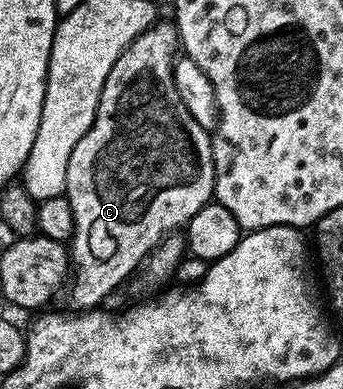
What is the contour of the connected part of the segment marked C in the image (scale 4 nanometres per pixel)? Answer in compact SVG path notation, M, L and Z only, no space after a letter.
M159 19L144 30L127 49L122 50L120 59L108 71L108 79L104 83L104 91L100 95L100 103L96 107L96 119L92 127L76 143L72 151L72 159L68 159L68 179L66 180L65 197L72 203L74 215L74 239L69 242L70 259L72 262L72 284L70 289L70 301L75 310L89 311L101 306L102 300L117 287L121 281L126 281L134 272L139 272L140 266L146 257L162 242L163 237L173 234L175 231L186 227L189 221L201 208L209 204L214 196L214 143L211 134L196 119L192 119L192 111L184 105L180 97L180 91L176 89L174 82L174 62L180 53L180 40L178 26L170 19Z

